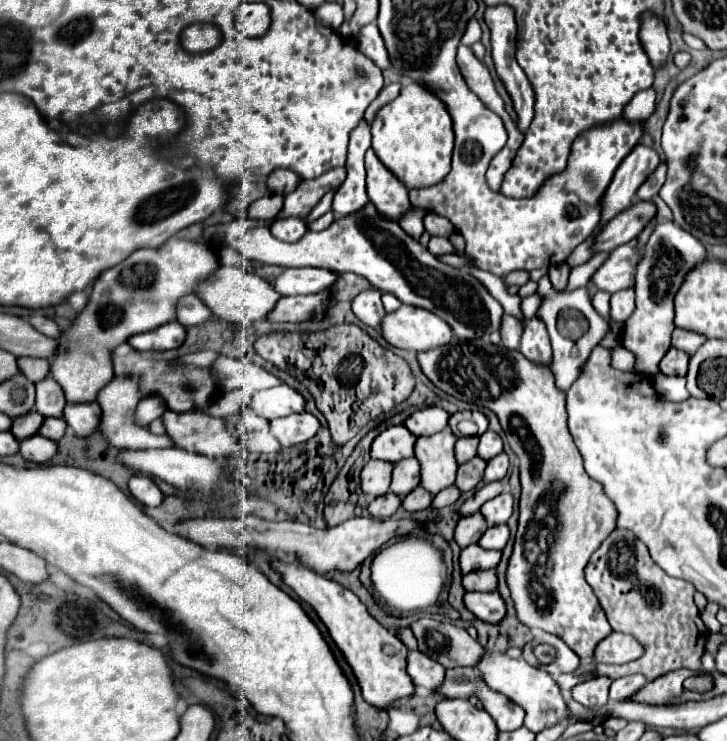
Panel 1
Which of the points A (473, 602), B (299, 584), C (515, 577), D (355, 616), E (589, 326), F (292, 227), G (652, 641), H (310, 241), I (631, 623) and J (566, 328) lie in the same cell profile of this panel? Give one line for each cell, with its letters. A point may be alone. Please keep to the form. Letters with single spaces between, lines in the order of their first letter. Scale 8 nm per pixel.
A
B D
C
E J
F
G I
H

